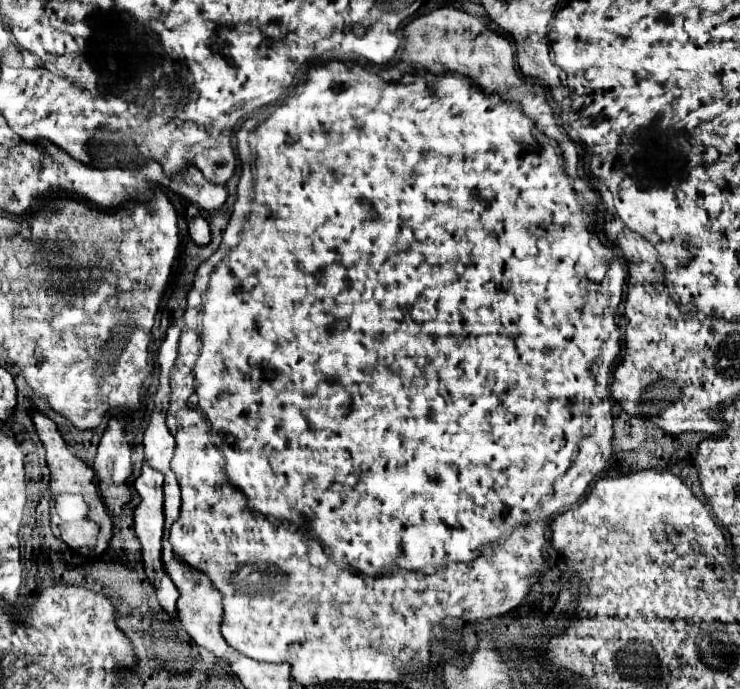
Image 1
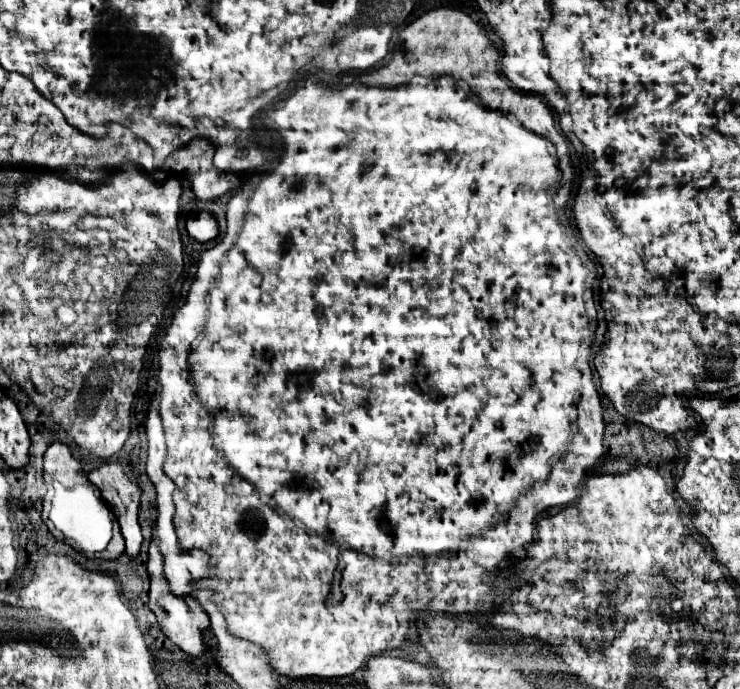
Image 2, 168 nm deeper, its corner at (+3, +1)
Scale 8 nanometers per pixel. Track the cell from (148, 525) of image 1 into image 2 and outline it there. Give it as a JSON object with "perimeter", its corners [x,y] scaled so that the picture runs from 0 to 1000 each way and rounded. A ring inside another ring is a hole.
{"perimeter":[[[208,775],[208,784],[203,790],[200,798],[200,833],[203,833],[203,859],[200,859],[200,880],[203,885],[211,891],[214,906],[222,917],[222,923],[246,946],[268,955],[273,949],[278,949],[281,943],[289,940],[289,932],[284,932],[284,938],[276,935],[276,914],[281,909],[281,891],[273,885],[273,880],[268,877],[268,871],[262,868],[249,868],[249,865],[238,865],[230,859],[227,845],[222,839],[222,827],[219,827],[219,804],[214,798],[214,781]]]}

